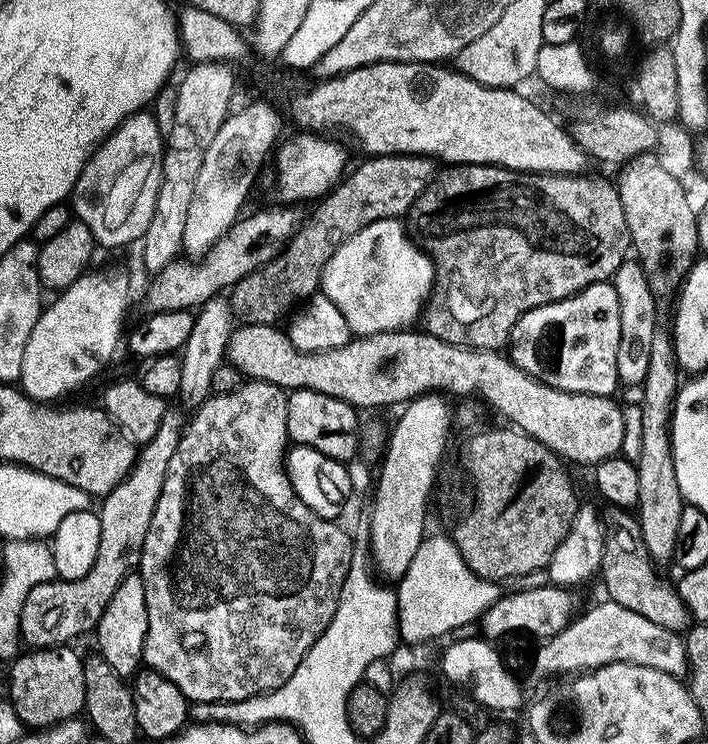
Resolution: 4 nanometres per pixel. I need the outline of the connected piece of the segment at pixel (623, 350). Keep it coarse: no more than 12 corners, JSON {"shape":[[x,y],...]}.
{"shape":[[639,262],[614,278],[622,306],[621,385],[647,382],[658,327],[651,281]]}

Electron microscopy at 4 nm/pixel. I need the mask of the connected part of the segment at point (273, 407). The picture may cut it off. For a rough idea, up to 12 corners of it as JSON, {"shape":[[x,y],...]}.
{"shape":[[289,393],[195,409],[138,574],[193,705],[278,690],[352,540],[298,498]]}

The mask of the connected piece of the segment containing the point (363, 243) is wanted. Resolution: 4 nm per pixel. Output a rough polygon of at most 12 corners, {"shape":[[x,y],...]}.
{"shape":[[400,220],[350,238],[322,292],[353,337],[402,332],[436,287]]}

